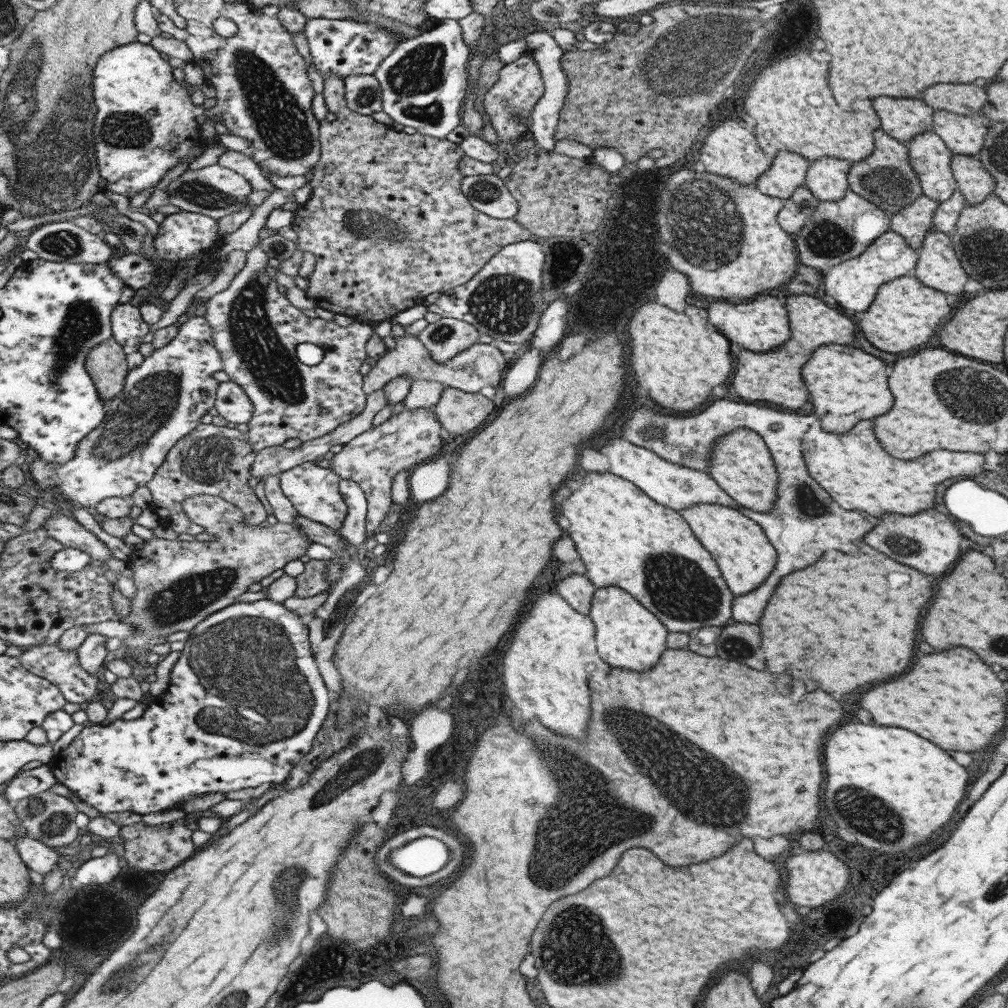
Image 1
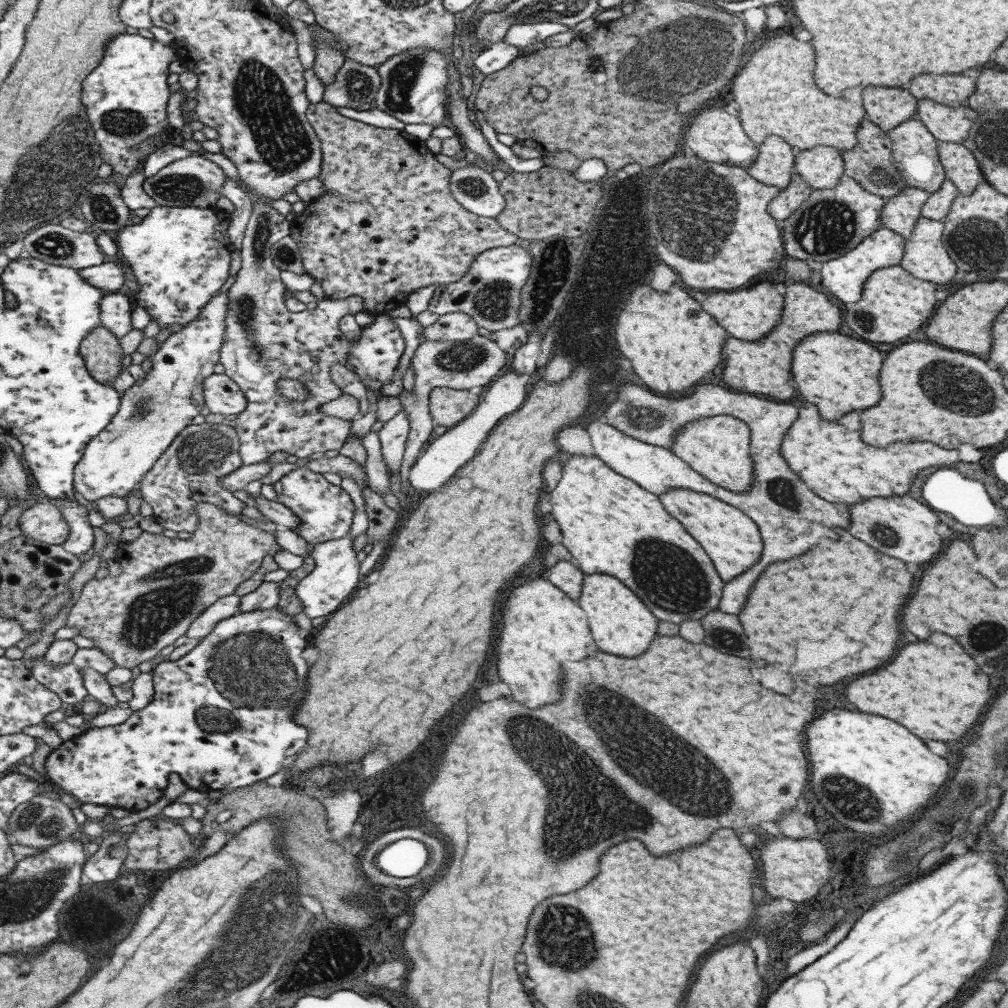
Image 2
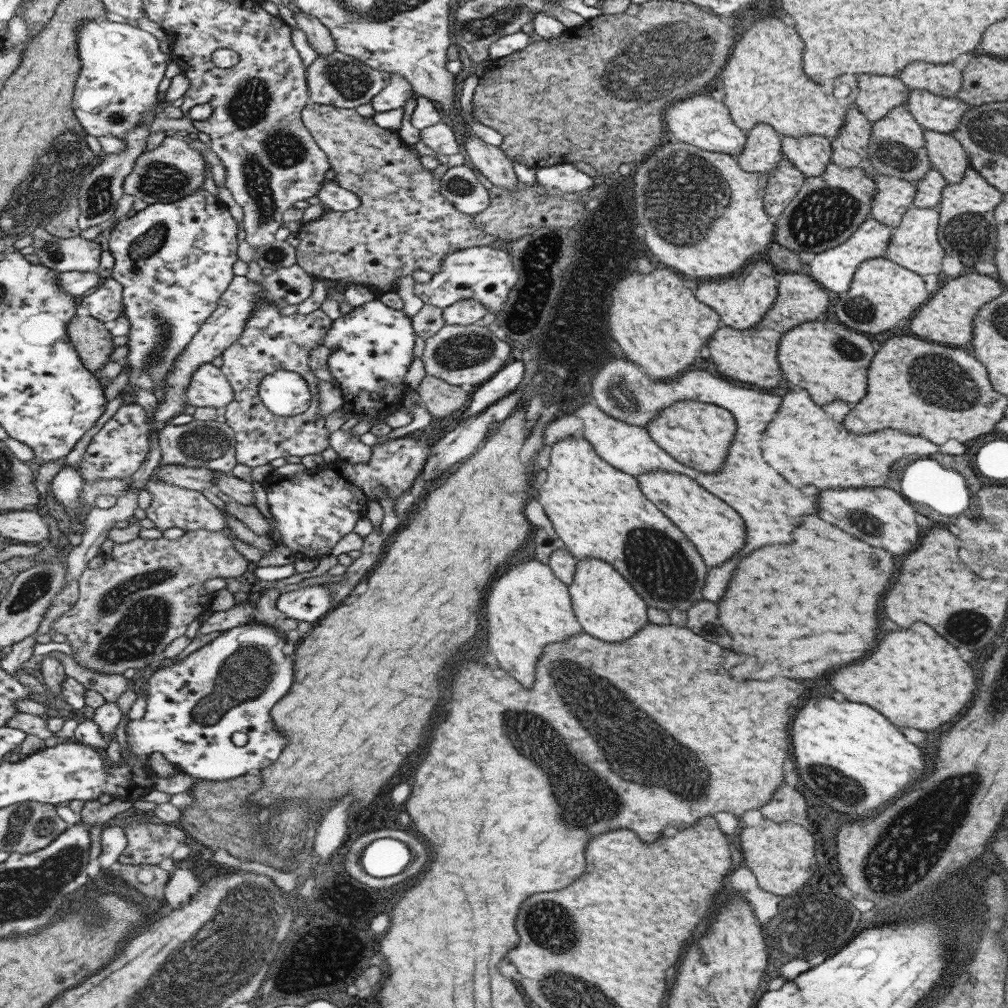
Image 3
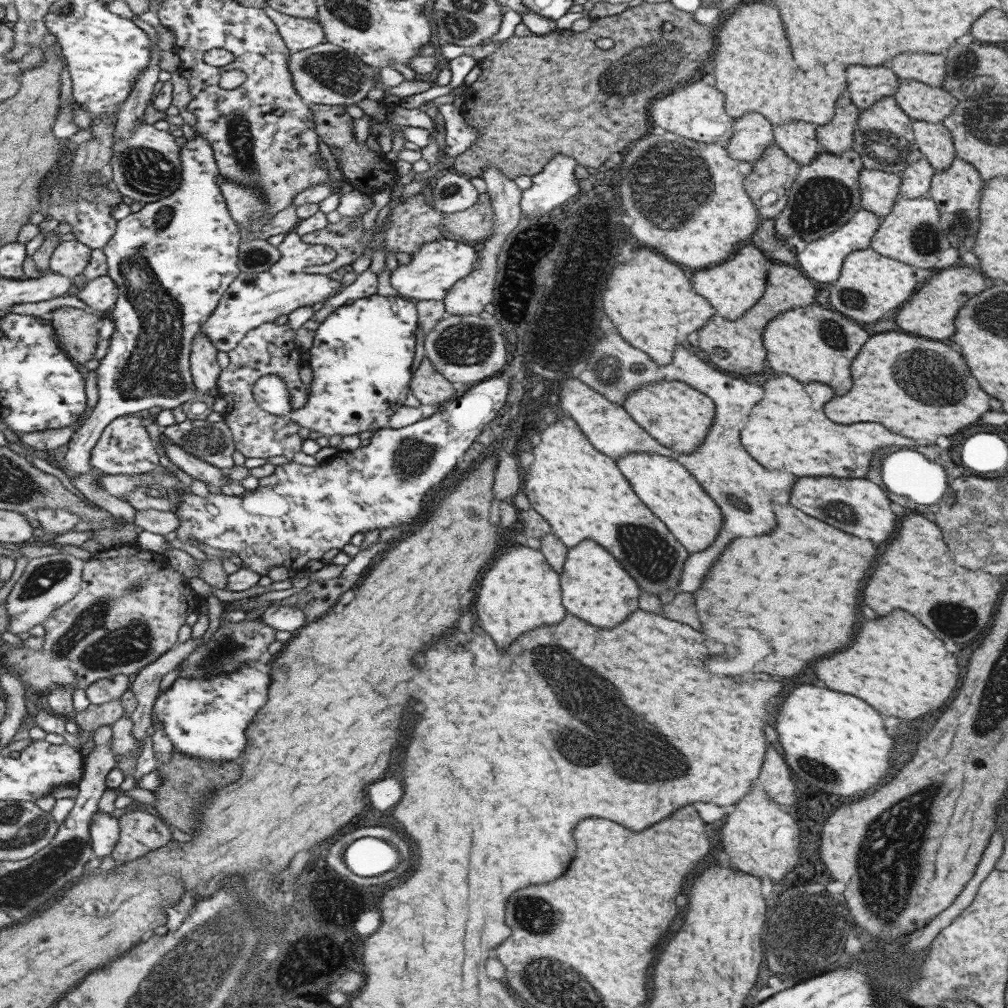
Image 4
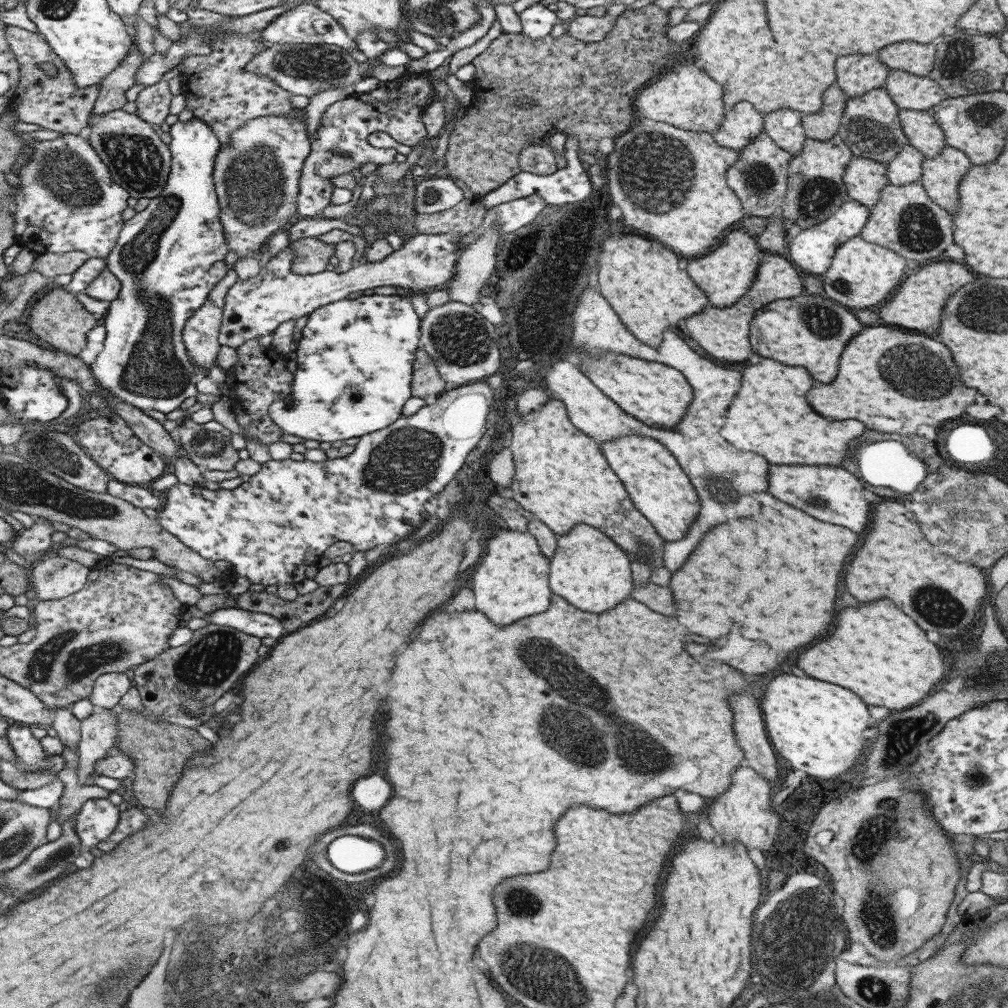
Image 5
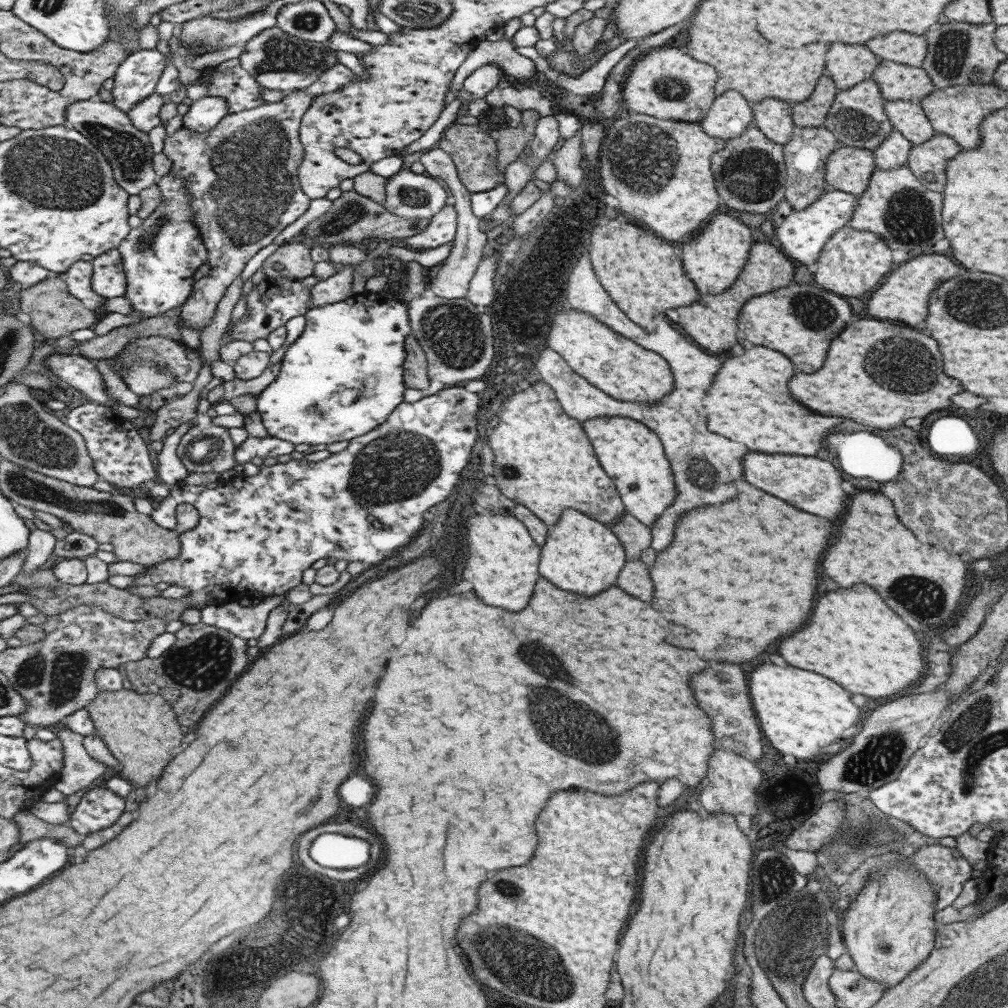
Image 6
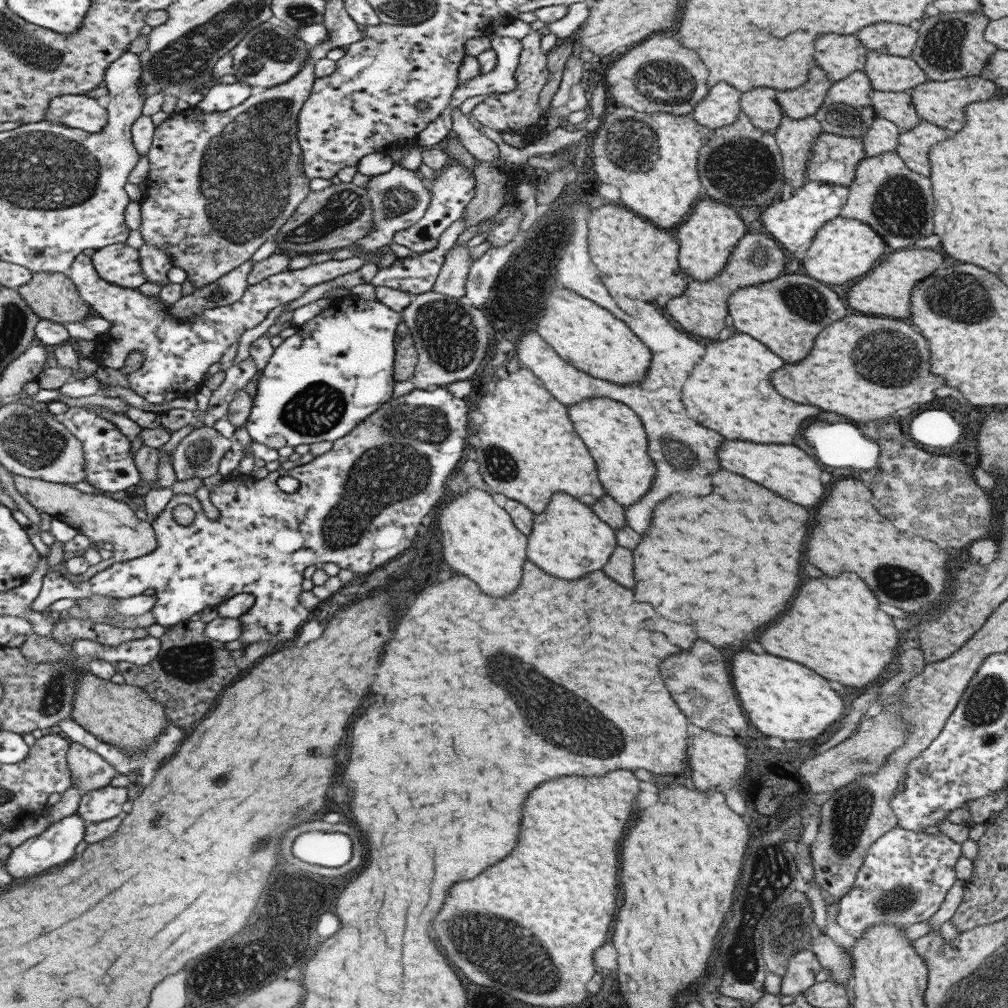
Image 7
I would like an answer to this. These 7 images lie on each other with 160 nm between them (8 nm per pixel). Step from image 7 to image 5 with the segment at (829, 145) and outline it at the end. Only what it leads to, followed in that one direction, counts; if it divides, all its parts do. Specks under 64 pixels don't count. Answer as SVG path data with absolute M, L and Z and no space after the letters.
M851 157L845 164L841 175L847 196L863 206L873 206L879 198L880 190L888 182L885 167L876 160L870 158Z

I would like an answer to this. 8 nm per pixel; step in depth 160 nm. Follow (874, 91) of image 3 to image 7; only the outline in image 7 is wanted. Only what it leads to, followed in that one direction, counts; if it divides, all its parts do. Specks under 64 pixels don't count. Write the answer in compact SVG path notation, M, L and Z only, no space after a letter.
M821 34L815 40L812 54L815 66L823 69L832 82L845 78L853 71L861 71L867 49L853 34Z

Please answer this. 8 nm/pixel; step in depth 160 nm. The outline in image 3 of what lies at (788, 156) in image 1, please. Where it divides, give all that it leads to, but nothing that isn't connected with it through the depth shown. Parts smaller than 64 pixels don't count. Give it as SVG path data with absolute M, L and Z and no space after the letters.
M764 122L754 124L745 132L745 144L735 156L737 164L745 172L770 175L777 163L783 159L780 145L781 135Z

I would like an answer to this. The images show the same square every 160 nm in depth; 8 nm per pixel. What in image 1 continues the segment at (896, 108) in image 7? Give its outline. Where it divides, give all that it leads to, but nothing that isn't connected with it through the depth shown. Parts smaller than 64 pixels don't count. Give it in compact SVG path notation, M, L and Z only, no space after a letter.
M951 154L950 169L956 182L956 189L963 195L966 205L980 203L994 189L991 175L976 156Z

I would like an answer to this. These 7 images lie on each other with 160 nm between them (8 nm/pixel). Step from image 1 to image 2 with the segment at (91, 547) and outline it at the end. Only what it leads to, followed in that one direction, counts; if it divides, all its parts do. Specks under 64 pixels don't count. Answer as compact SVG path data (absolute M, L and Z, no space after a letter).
M43 498L28 505L19 518L19 525L24 536L49 544L64 546L71 536L69 523L60 508Z

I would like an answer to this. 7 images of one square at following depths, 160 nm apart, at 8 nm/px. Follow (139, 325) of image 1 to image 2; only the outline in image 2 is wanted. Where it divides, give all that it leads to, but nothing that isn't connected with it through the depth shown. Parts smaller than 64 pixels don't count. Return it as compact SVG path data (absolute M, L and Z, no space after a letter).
M116 291L101 300L101 322L119 339L133 329L133 299Z

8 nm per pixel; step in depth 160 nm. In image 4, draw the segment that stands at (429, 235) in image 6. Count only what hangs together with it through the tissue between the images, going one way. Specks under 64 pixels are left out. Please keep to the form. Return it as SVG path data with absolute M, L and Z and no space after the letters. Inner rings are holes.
M292 230L285 234L276 246L279 260L268 270L261 273L241 272L228 293L217 305L215 312L204 324L203 334L217 346L220 351L230 352L245 339L250 331L261 325L273 323L277 316L285 316L300 306L311 307L317 302L325 301L336 295L341 287L339 281L327 275L312 274L307 271L311 266L327 264L335 258L334 250L323 245L312 245L301 242L299 234ZM454 238L437 239L433 242L425 242L415 254L411 256L409 264L397 263L397 268L390 272L389 284L397 291L397 296L414 302L423 300L442 301L447 290L461 280L475 268L479 260L477 247L458 242Z

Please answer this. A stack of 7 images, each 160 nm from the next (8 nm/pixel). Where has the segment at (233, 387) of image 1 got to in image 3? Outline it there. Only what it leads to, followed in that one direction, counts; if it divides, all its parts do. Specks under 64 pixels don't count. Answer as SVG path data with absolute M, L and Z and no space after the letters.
M213 363L203 364L194 373L187 401L193 407L227 407L235 400L235 389L221 367Z

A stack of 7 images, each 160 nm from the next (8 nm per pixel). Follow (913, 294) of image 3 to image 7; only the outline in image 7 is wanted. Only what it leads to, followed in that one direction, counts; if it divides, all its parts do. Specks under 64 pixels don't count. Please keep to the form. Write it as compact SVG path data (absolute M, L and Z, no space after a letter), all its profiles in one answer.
M837 215L816 230L808 249L800 257L802 272L823 285L848 286L849 282L855 282L873 270L886 252L886 246L882 238L865 223Z

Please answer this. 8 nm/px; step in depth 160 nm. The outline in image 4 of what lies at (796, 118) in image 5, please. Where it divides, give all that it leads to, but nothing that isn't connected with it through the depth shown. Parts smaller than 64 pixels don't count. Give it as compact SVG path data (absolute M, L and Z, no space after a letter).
M787 121L772 125L772 142L789 158L800 166L805 166L816 154L825 152L815 140L815 127L813 123L805 121Z

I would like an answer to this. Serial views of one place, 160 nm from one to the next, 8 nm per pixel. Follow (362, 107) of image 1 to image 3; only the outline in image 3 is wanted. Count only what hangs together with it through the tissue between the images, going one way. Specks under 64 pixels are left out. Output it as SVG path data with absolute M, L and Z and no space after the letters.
M337 51L329 56L316 56L306 69L308 98L315 104L336 106L342 109L354 109L367 104L384 87L384 81L378 70L373 70Z

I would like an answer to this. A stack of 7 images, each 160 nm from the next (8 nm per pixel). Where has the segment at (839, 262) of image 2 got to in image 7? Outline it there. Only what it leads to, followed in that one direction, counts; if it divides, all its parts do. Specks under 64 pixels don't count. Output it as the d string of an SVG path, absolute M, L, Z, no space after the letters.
M807 181L790 194L781 194L779 198L765 205L760 212L763 230L780 246L787 249L792 255L801 257L808 249L816 230L828 220L839 215L841 206L845 202L847 187L830 185L815 181Z

